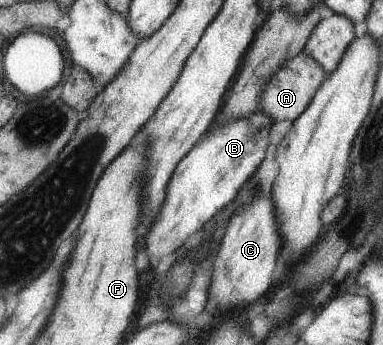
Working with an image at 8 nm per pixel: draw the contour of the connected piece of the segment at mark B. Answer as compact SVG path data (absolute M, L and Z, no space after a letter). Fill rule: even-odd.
M258 111L250 118L240 119L229 125L214 125L204 139L190 151L178 165L174 176L170 179L168 196L161 208L160 215L154 221L153 227L145 238L145 253L149 258L151 267L156 268L166 256L176 254L188 244L194 235L206 228L206 223L214 220L214 216L226 208L226 204L232 203L242 190L242 186L250 181L253 174L260 168L260 164L266 158L268 146L270 146L270 126L274 123L273 118Z

